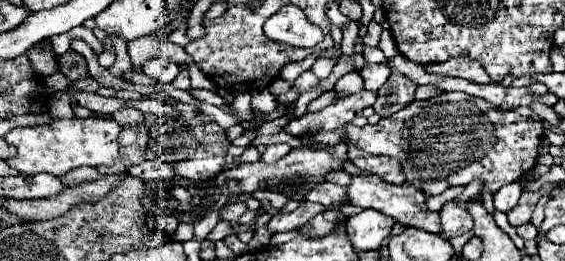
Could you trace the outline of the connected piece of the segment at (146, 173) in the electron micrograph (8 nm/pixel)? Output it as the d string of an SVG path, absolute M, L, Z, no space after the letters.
M158 159L142 161L142 163L134 165L134 167L128 167L128 173L134 175L134 177L140 177L140 179L144 179L144 181L150 181L150 179L172 179L172 177L174 177L172 165L166 163L166 169L160 169Z

